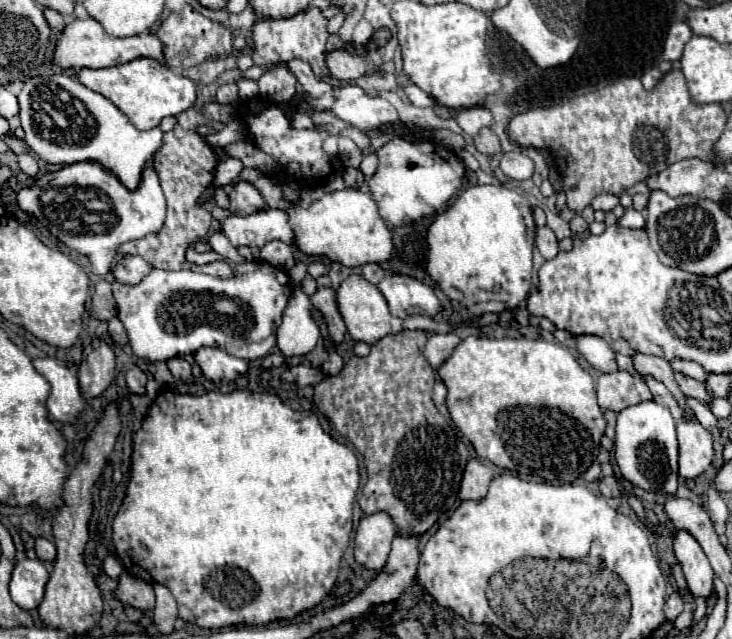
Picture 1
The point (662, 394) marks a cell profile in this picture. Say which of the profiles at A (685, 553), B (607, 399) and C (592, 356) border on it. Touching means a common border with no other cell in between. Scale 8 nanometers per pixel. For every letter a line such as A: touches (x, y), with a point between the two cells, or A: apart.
A: apart
B: touches (646, 386)
C: apart

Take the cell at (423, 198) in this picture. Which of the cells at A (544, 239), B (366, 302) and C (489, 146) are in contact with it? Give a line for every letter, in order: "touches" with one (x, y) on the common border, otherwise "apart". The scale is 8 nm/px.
A: apart
B: apart
C: apart

